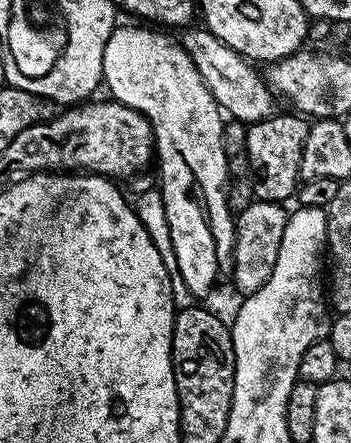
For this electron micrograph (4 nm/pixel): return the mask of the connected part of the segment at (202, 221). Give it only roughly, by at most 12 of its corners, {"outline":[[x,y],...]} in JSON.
{"outline":[[117,25],[103,85],[152,125],[176,270],[232,273],[225,119],[171,33]]}

